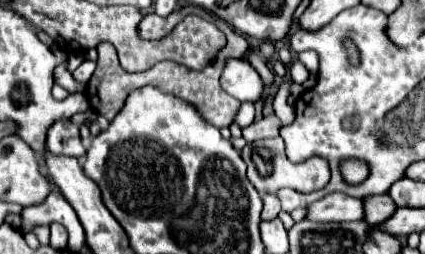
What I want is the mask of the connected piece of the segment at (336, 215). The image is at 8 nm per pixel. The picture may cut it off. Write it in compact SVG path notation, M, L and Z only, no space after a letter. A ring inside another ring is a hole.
M344 193L326 195L324 199L306 207L306 219L316 221L316 223L364 219L362 199L354 199L354 197L348 197Z

